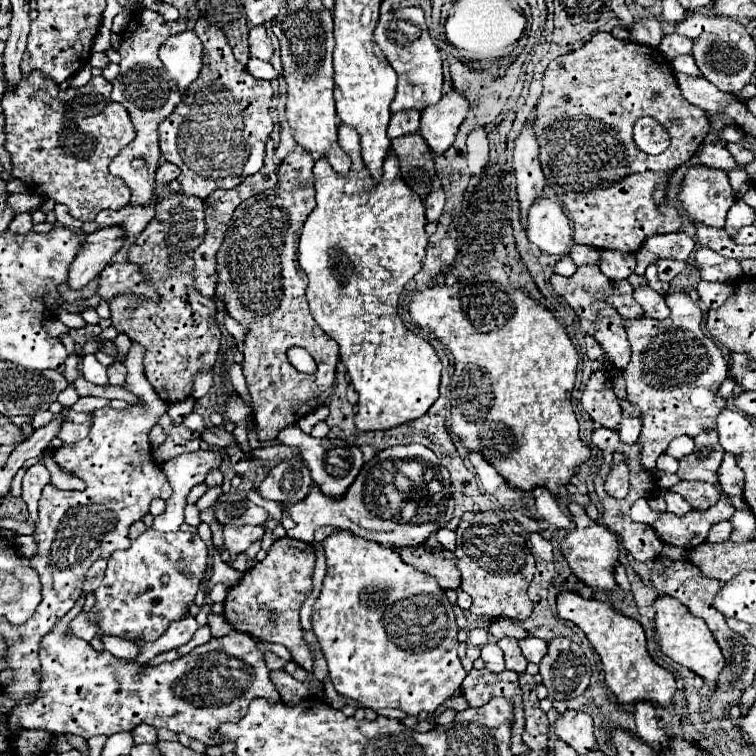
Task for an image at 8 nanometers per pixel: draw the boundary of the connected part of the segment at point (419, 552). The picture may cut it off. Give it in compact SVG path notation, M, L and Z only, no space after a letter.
M430 536L424 544L410 550L398 548L398 554L416 570L436 578L444 590L460 588L460 572L456 568L456 558L452 552L442 548L436 536Z

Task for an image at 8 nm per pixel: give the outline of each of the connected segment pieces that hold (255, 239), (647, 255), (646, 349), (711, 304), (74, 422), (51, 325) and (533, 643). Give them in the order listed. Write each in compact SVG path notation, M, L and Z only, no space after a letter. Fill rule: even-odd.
M292 150L278 168L278 184L236 208L232 226L218 250L216 298L226 304L228 314L236 322L252 328L244 338L242 370L252 396L260 442L276 440L282 428L296 424L316 406L322 406L334 390L338 346L310 316L306 300L308 278L296 260L302 226L316 208L312 166L312 154ZM290 346L306 348L316 360L318 370L314 374L298 372L286 356Z
M642 248L640 252L636 252L636 260L638 260L638 266L636 266L636 274L644 274L648 264L654 264L658 260L658 256L654 256L652 252L648 252L646 248Z
M684 292L668 294L666 304L672 310L672 314L656 322L652 318L636 318L636 320L626 320L626 334L632 346L632 358L624 370L626 382L628 382L628 400L636 404L644 412L644 422L642 422L642 434L640 434L640 464L654 472L658 456L668 448L668 444L674 440L674 436L696 436L704 428L714 428L716 426L716 414L720 410L726 410L726 400L718 398L718 388L728 376L728 364L716 346L712 338L708 338L702 330L702 310L696 306L696 302L686 296Z
M698 282L698 300L706 308L718 308L734 290L732 282Z
M68 410L68 414L64 414L58 438L64 444L74 444L74 442L82 440L90 432L90 424L92 424L92 414Z
M56 318L46 319L44 321L44 326L48 327L48 331L52 337L58 337L60 334L66 334L70 331L66 325Z
M528 636L524 640L518 642L520 648L522 648L522 654L528 662L534 662L534 664L540 664L540 660L544 658L544 654L548 652L546 648L546 642L540 640L540 638L534 638L534 636Z

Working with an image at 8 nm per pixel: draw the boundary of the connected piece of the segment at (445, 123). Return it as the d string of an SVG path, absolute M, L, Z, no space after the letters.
M454 88L446 92L438 104L424 108L418 132L424 136L436 156L444 154L452 146L454 136L466 114L468 100Z

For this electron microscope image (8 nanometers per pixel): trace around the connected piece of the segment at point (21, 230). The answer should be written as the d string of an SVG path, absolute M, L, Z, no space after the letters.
M28 210L28 212L16 214L16 216L12 218L12 222L10 222L8 228L10 228L12 232L16 232L16 234L26 234L28 230L32 230L32 212Z

